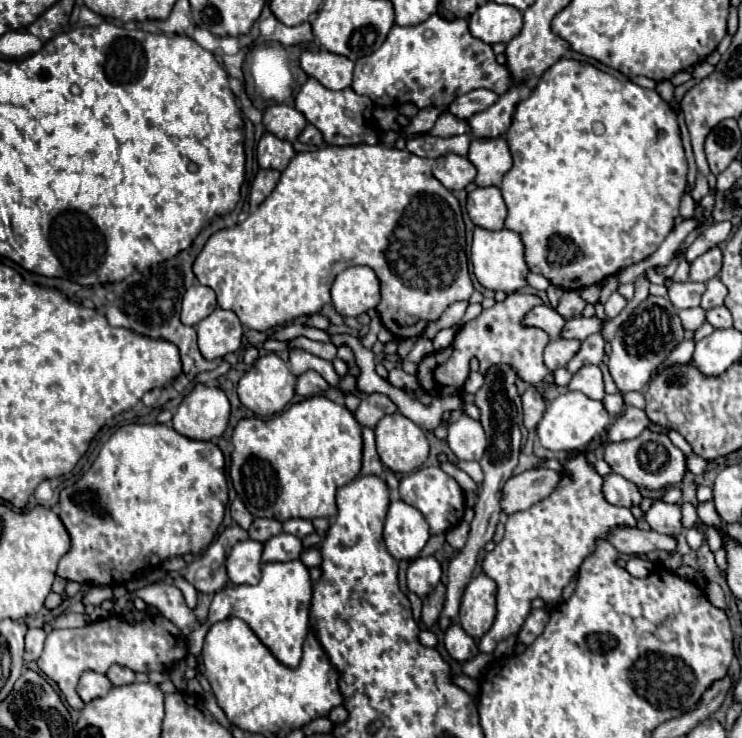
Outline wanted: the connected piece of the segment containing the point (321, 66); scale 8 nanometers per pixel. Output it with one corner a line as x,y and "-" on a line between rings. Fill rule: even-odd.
304,51
300,57
300,65
310,77
318,79
332,91
346,89
352,83
354,63
344,55
334,55
330,51

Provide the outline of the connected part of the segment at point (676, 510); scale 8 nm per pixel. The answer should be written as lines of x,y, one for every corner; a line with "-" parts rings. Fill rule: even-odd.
656,501
648,513
646,521
648,525
664,535
674,535
682,531
682,515
680,515
680,505
678,503
666,503
666,501

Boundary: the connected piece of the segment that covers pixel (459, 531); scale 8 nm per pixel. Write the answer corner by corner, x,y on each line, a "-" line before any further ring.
466,521
458,523
456,527
452,527
448,533
446,533
446,541
454,547
454,549
462,549
466,539
468,539
468,531
470,531
470,525

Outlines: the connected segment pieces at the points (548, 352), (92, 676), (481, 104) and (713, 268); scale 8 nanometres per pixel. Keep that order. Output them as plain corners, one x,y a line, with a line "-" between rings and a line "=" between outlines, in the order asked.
558,339
558,341
552,341
552,343
546,345
546,349
544,349
544,363
546,363
548,371
550,371
543,380
546,384
552,384
554,382
554,371
558,367
566,367
566,363
578,353
578,347
580,345
582,343
576,341
576,339
572,339
572,341
=
86,671
78,683
78,695
84,703
90,703
92,699
104,697
110,689
112,689
112,683
108,681
108,677
94,673
94,671
=
474,89
474,91
454,99
450,103
448,111
460,119
470,119
474,113
490,107
490,103
494,103
496,99
498,99
498,95
490,89
=
718,247
706,251
704,255
700,255
696,261
692,261
690,265
690,279
692,281
702,281
706,283
708,279
716,277
722,269
722,251

